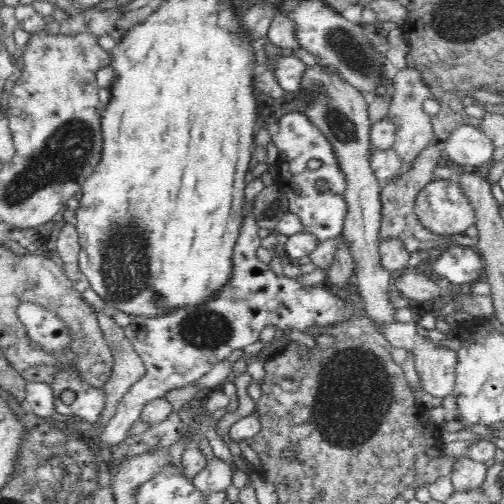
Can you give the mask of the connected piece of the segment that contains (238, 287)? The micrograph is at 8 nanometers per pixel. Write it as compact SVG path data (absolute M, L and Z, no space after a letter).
M261 176L246 185L245 216L233 250L231 279L218 296L198 306L174 308L162 316L134 317L125 328L126 339L142 358L147 372L122 397L113 417L100 433L96 445L102 450L113 450L125 442L131 426L141 418L145 404L200 380L216 364L226 362L235 350L258 342L266 326L274 326L287 334L293 331L304 333L311 327L344 325L355 318L357 312L343 300L341 293L334 296L326 284L302 286L294 277L278 277L268 264L256 257L262 238L258 237L259 226L251 210L254 199L264 187Z

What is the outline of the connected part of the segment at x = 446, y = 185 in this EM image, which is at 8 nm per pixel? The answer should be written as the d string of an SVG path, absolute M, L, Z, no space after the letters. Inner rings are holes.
M434 178L432 182L429 182L418 193L413 212L414 217L421 222L423 228L428 228L440 236L464 235L468 226L474 225L477 219L469 198L462 192L458 180L455 178Z

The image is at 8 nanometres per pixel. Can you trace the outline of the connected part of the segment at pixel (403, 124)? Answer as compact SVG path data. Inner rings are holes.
M407 66L404 70L391 75L394 94L386 117L396 123L396 140L394 140L392 148L397 150L401 156L402 166L399 174L403 174L412 168L418 154L430 144L430 140L433 138L431 117L423 110L424 101L430 98L431 90L422 78L422 73L416 68Z

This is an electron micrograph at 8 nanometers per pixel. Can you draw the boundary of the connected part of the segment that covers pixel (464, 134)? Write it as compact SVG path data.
M468 124L451 132L444 151L449 160L460 166L478 167L492 160L494 148L494 143L480 127Z

